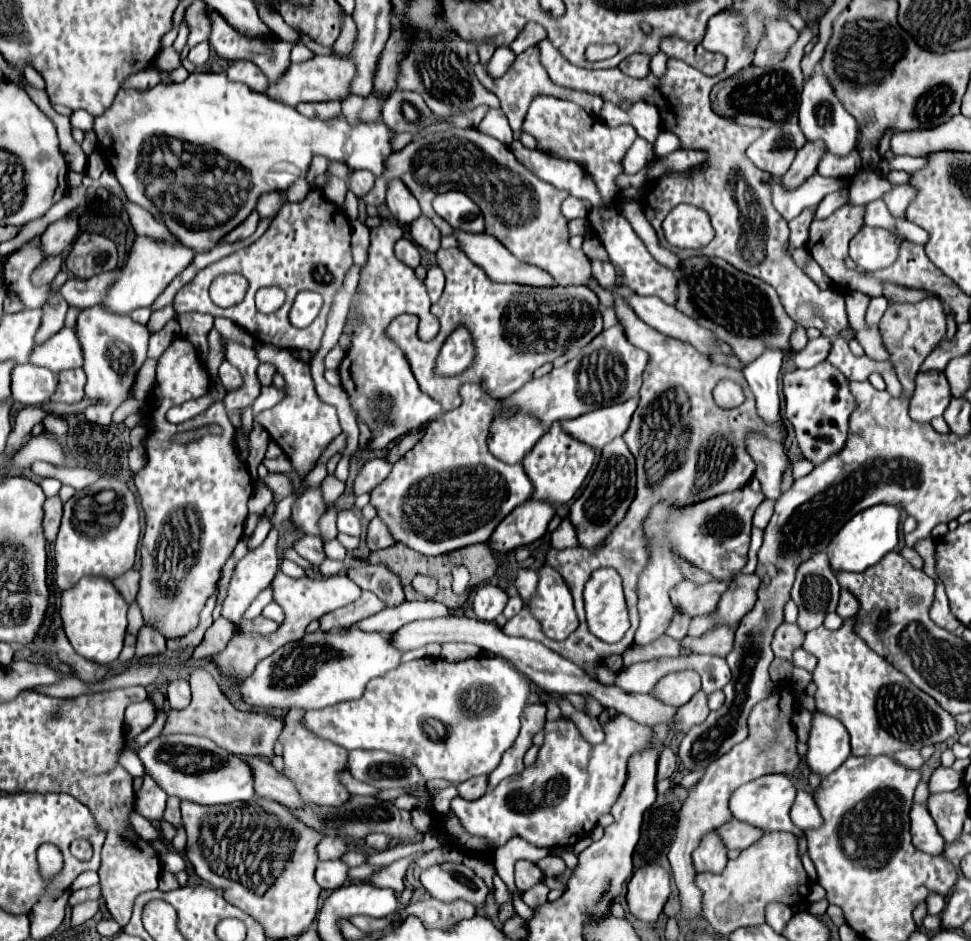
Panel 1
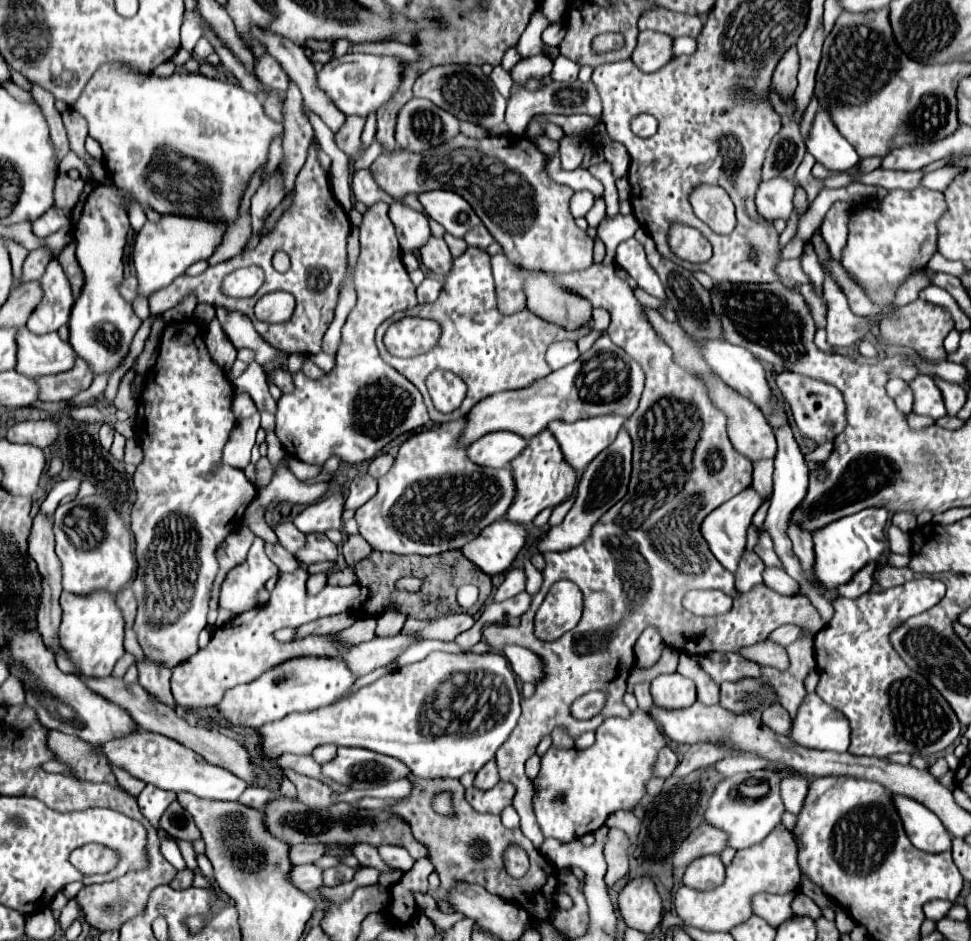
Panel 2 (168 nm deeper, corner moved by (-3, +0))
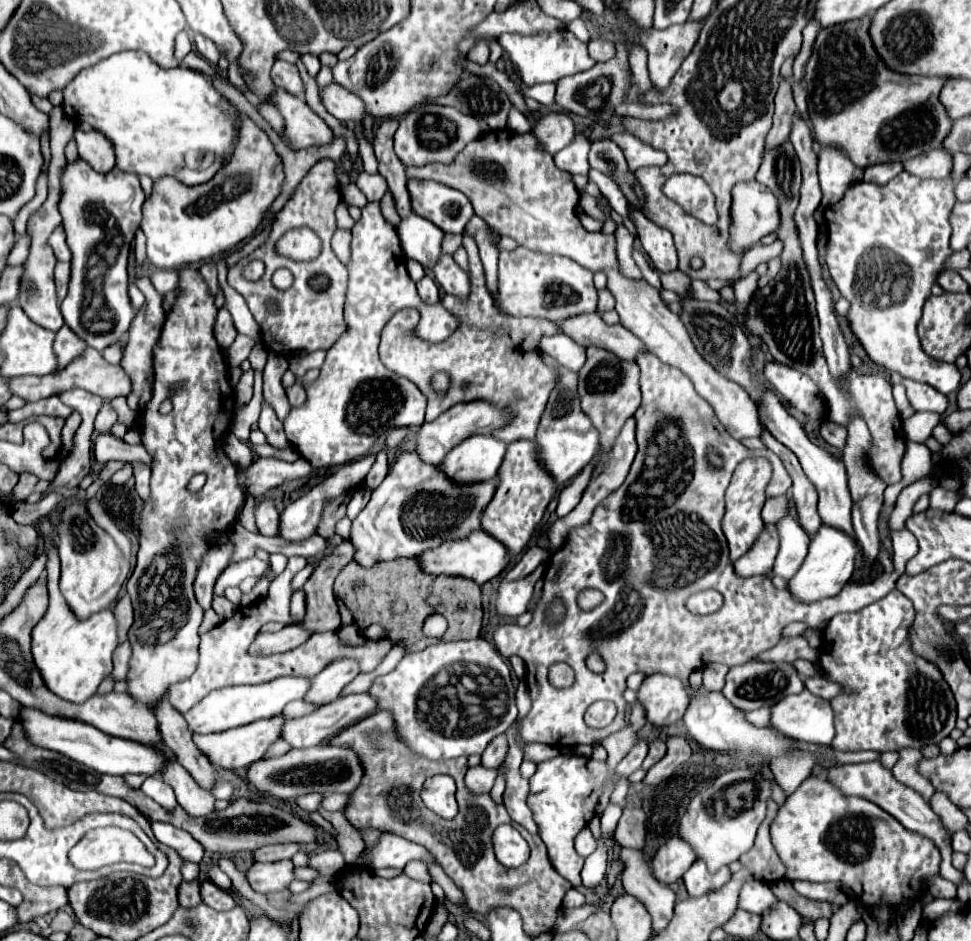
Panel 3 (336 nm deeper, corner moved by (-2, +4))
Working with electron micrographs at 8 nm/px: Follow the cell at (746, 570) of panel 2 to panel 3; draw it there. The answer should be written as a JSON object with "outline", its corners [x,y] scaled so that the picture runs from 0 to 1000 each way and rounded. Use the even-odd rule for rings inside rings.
{"outline":[[[787,560],[779,577],[756,598],[756,605],[762,613],[791,611],[795,609],[795,598],[801,586],[801,569],[797,560]]]}

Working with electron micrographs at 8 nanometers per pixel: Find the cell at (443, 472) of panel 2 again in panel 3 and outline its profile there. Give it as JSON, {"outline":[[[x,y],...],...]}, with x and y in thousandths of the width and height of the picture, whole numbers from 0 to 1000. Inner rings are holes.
{"outline":[[[428,477],[412,479],[395,511],[383,522],[379,537],[363,554],[360,575],[367,581],[365,596],[385,600],[408,592],[430,592],[457,575],[476,573],[494,562],[494,549],[507,532],[513,509],[494,513],[470,513],[451,494],[437,492]]]}

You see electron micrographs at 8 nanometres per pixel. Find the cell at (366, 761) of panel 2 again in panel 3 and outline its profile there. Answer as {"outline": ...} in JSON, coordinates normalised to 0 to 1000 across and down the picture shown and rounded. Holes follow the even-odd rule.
{"outline":[[[327,792],[319,796],[301,796],[284,807],[270,807],[257,813],[253,828],[266,838],[286,849],[305,849],[315,843],[363,843],[375,826],[375,813],[365,796],[346,792]]]}

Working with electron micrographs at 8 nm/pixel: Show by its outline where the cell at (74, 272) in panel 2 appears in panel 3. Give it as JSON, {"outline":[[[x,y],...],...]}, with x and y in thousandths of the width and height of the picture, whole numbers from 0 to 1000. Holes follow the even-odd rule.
{"outline":[[[58,279],[58,305],[60,305],[60,318],[64,320],[70,311],[70,299],[72,299],[72,279]]]}

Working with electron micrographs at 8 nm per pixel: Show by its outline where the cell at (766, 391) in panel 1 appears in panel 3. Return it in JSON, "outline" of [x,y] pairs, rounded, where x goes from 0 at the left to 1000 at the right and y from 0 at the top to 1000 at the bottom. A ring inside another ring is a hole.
{"outline":[[[809,545],[797,558],[799,558],[801,571],[803,571],[803,586],[797,596],[797,611],[816,615],[816,611],[826,603],[826,598],[832,590],[834,571],[830,571],[830,566],[826,566],[826,560],[820,556],[820,552],[814,545]]]}

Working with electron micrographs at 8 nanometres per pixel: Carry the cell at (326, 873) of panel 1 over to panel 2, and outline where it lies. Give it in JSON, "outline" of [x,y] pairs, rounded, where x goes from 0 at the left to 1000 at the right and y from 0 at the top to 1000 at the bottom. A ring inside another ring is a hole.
{"outline":[[[306,919],[306,921],[302,921],[298,932],[306,945],[312,945],[312,949],[322,949],[329,940],[333,940],[331,928],[333,928],[333,923],[324,921],[324,919]]]}

